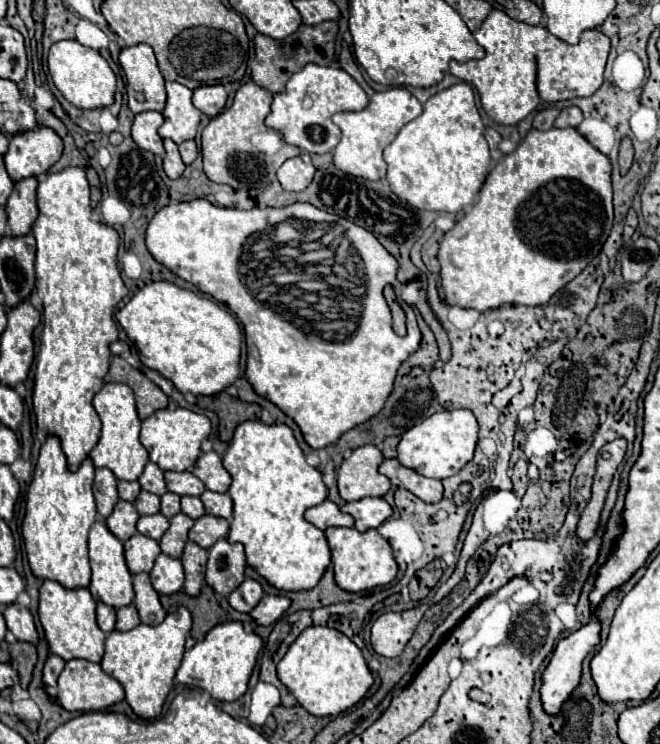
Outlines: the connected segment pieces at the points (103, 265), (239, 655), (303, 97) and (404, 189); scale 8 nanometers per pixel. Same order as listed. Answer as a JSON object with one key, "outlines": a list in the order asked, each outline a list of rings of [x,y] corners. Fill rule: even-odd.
{"outlines":[[[[63,168],[41,178],[37,204],[39,216],[33,224],[37,240],[35,292],[43,300],[45,326],[35,368],[33,406],[37,426],[61,438],[69,468],[75,470],[101,434],[101,420],[91,400],[103,386],[109,370],[109,346],[119,336],[113,310],[129,290],[117,268],[119,234],[91,218],[89,182],[83,168]]],[[[231,620],[217,624],[205,636],[203,642],[197,642],[191,650],[185,652],[183,662],[177,670],[177,680],[181,684],[207,690],[215,700],[233,702],[245,694],[261,648],[263,648],[261,636],[257,636],[255,632],[247,632],[241,622]]],[[[311,63],[289,78],[285,92],[273,96],[271,114],[265,124],[281,132],[287,144],[293,144],[309,154],[325,154],[331,152],[341,138],[341,130],[333,124],[331,116],[345,110],[363,110],[367,104],[369,100],[365,90],[343,68]]],[[[467,82],[433,94],[423,104],[423,114],[405,124],[383,152],[389,186],[401,200],[415,208],[461,212],[477,196],[491,166],[483,132],[485,126],[475,106],[475,94]]]]}

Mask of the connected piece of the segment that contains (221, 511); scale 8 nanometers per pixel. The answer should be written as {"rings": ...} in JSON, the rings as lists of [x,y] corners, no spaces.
{"rings":[[[205,490],[205,492],[201,494],[201,502],[205,504],[207,514],[211,514],[211,516],[221,516],[221,518],[225,518],[225,520],[231,520],[231,516],[233,516],[233,500],[231,500],[229,494]]]}

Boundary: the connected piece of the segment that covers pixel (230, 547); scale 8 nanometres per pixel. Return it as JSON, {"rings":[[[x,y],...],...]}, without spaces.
{"rings":[[[225,538],[209,548],[205,582],[221,596],[229,596],[245,580],[245,550],[243,544],[231,544]]]}

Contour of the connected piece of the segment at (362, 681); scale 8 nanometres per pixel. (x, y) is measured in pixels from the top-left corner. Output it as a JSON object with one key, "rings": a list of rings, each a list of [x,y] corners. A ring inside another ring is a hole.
{"rings":[[[327,626],[305,628],[277,664],[277,676],[297,702],[313,716],[335,716],[355,706],[371,688],[373,676],[361,650],[339,630]]]}

